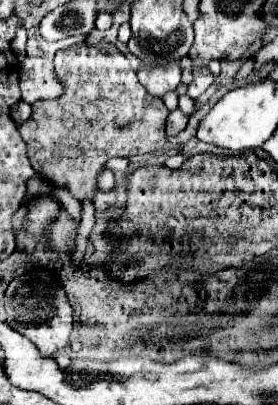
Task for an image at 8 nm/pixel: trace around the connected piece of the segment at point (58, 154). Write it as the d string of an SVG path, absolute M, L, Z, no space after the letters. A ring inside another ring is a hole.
M80 42L66 50L60 50L54 56L54 66L56 66L56 76L64 86L62 96L54 100L34 102L30 118L18 128L24 142L28 144L28 158L36 174L44 176L52 186L68 190L78 200L94 198L94 194L98 192L96 180L106 170L106 162L110 158L116 156L130 158L138 154L158 152L164 148L166 144L164 126L168 110L162 98L154 98L142 88L126 56L110 42L100 42L98 46Z

